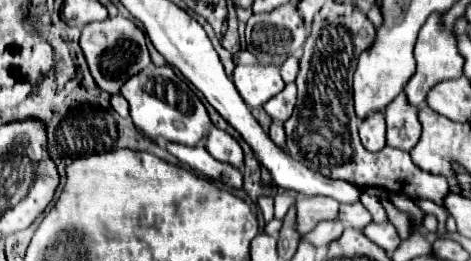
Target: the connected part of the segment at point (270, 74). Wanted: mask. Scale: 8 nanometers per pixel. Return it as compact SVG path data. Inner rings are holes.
M274 65L236 67L232 75L232 83L236 85L238 93L242 95L248 107L260 107L270 97L280 93L280 89L284 89L280 71Z

